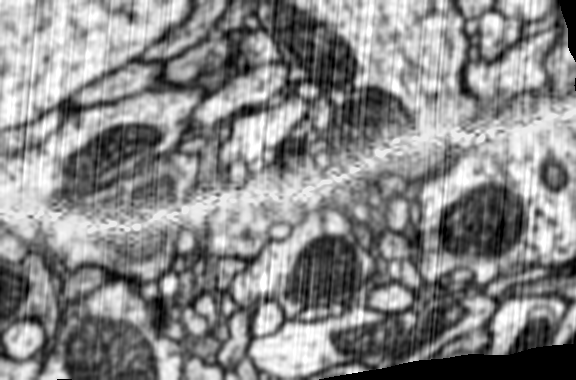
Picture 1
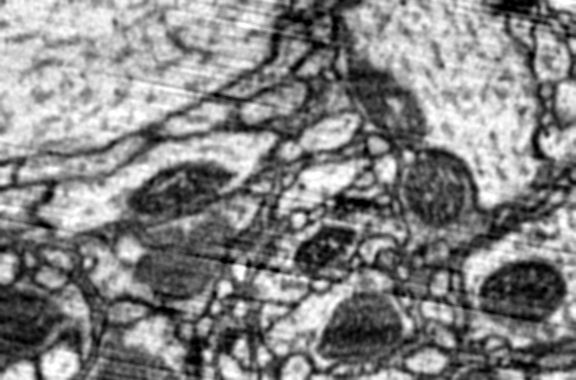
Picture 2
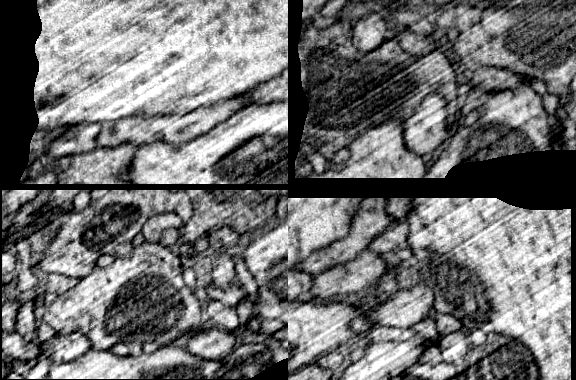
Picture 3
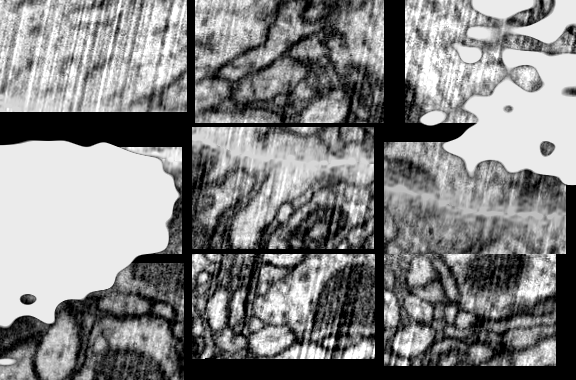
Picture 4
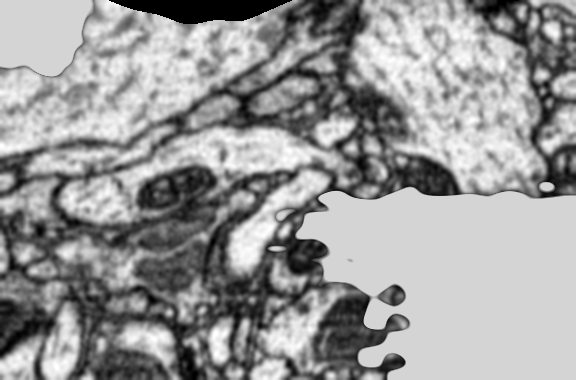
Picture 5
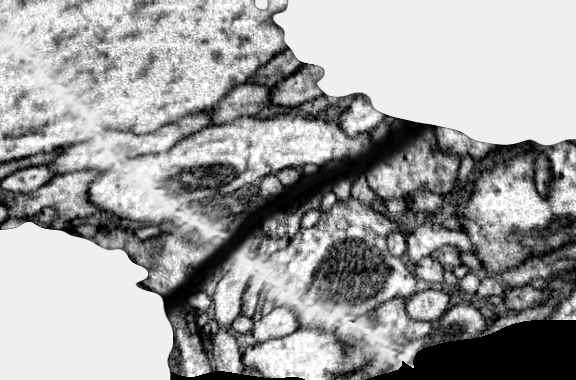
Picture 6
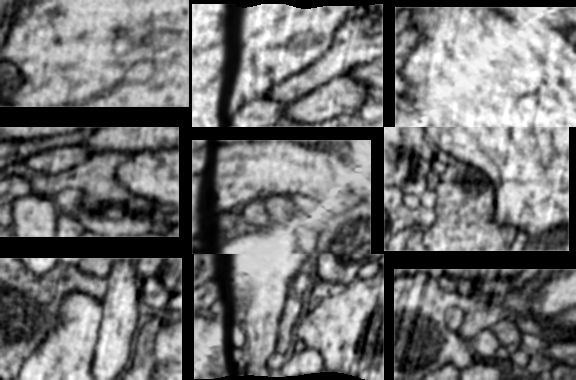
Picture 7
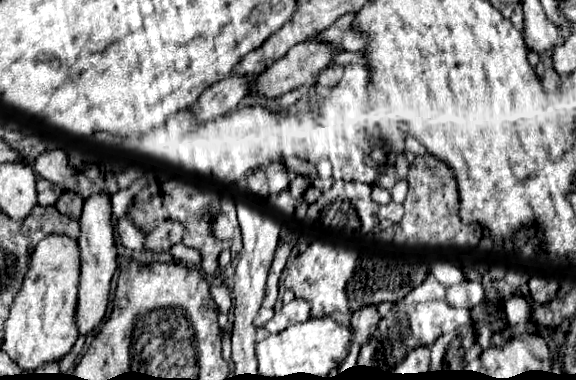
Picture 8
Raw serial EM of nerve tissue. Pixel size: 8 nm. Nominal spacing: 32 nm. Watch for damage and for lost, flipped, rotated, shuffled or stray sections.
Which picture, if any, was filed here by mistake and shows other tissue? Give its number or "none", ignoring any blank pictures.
none

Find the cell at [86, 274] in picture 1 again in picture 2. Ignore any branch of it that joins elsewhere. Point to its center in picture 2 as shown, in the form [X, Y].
[125, 312]

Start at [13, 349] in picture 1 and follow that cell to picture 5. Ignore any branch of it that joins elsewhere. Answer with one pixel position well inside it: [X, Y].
[61, 354]

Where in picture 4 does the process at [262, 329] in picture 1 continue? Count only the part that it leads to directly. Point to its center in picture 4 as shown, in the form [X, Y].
[272, 340]

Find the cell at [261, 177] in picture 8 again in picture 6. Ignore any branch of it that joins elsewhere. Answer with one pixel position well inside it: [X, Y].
[270, 186]

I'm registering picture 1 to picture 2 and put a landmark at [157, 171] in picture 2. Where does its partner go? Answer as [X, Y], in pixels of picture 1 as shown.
[92, 136]

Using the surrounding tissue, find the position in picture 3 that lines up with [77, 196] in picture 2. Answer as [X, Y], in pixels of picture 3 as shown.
[154, 162]

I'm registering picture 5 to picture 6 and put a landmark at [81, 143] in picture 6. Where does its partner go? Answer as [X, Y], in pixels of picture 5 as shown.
[52, 147]

